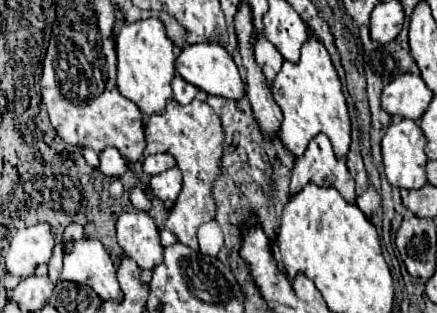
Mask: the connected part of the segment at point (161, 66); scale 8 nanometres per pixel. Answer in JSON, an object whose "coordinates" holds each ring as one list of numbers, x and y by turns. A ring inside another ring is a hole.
{"coordinates":[[155,17,125,21,117,37,117,59,119,59,117,73,119,91,127,99,131,99,145,115,163,113,165,103,173,99,171,79,175,75,175,45,167,37,165,25]]}

